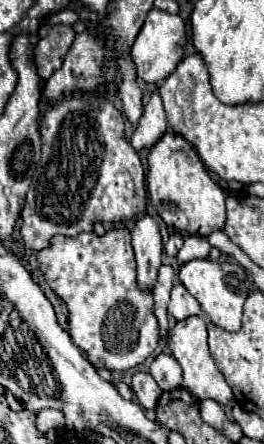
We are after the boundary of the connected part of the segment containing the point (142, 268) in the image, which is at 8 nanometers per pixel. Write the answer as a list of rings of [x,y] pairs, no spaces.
[[[139,214],[131,234],[137,258],[137,282],[141,288],[147,290],[157,282],[157,272],[161,266],[163,242],[159,234],[159,224],[153,216]]]

